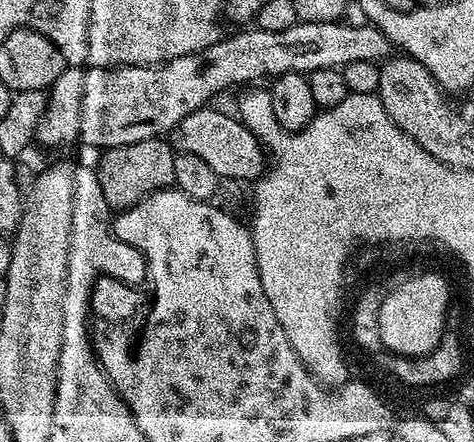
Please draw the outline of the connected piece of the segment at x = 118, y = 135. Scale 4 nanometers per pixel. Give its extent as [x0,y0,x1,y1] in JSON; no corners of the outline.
[35,20,391,151]

